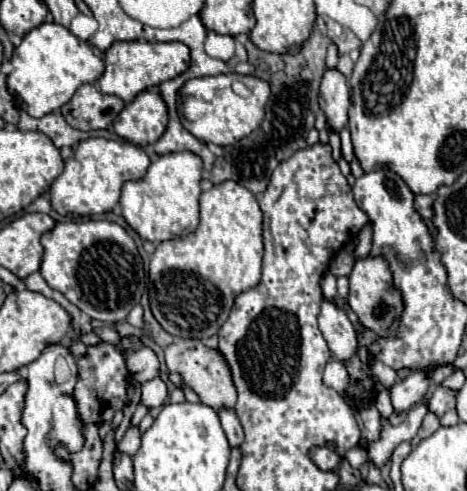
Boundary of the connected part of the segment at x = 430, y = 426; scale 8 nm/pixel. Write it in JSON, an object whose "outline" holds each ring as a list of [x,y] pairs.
{"outline":[[[428,410],[426,416],[424,416],[424,422],[422,422],[420,430],[418,430],[418,434],[412,438],[412,444],[418,444],[418,440],[424,440],[426,436],[434,434],[438,428],[440,428],[440,418],[434,412]]]}

